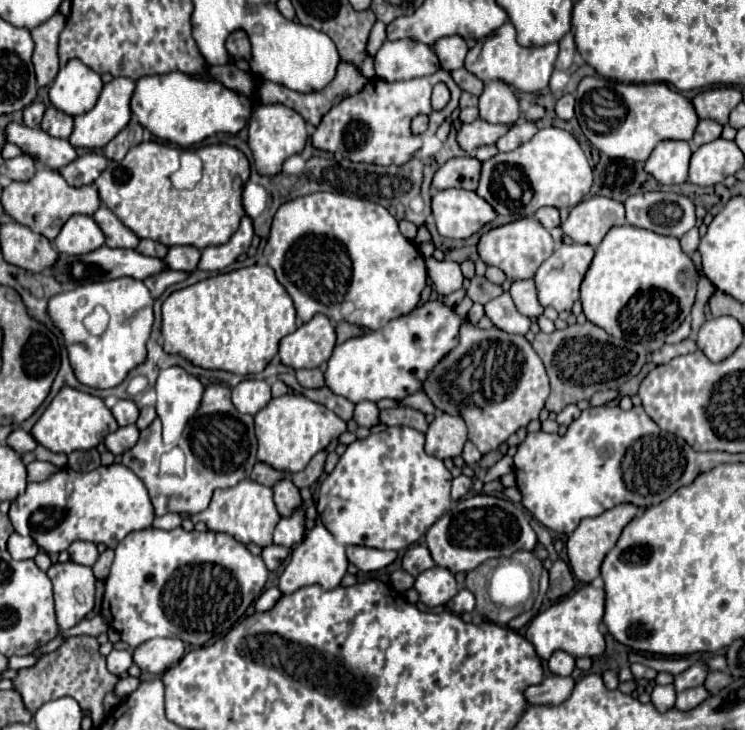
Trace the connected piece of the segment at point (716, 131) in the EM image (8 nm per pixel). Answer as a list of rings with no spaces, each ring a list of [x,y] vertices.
[[[701,120],[697,130],[695,130],[693,142],[697,146],[701,146],[701,144],[707,144],[711,140],[717,140],[721,136],[721,130],[723,130],[723,126],[719,122],[715,122],[715,120]]]

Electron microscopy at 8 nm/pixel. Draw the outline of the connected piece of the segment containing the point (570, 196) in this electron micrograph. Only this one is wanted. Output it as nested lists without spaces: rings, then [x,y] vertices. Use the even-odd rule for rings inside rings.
[[[543,128],[529,142],[513,152],[497,154],[483,162],[477,194],[497,208],[497,220],[491,226],[503,226],[511,220],[529,218],[541,206],[571,208],[577,206],[593,186],[593,170],[585,152],[573,134],[561,128]]]

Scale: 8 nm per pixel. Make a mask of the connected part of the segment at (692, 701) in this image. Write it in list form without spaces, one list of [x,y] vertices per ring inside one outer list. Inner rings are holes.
[[[701,686],[701,688],[691,688],[691,690],[685,690],[685,692],[679,692],[677,694],[677,704],[675,708],[677,710],[693,710],[697,708],[703,700],[707,698],[707,690]]]

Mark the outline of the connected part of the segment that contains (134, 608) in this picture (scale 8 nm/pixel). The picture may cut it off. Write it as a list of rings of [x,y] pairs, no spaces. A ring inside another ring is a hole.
[[[145,528],[131,532],[115,548],[115,560],[105,580],[101,616],[121,634],[121,640],[127,642],[131,650],[157,636],[179,638],[185,644],[203,646],[205,642],[221,638],[225,632],[229,632],[229,628],[245,614],[251,602],[263,592],[267,576],[269,572],[261,556],[253,556],[241,542],[221,532],[185,532],[183,528],[165,532]]]

